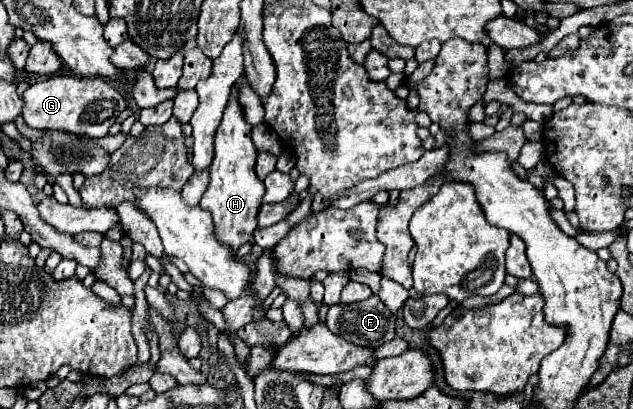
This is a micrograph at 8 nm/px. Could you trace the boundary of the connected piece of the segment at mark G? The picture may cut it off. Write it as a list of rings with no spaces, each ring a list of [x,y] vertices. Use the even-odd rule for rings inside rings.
[[[53,75],[47,81],[31,85],[23,93],[23,119],[29,127],[35,129],[59,129],[59,131],[69,131],[75,135],[85,135],[85,137],[105,137],[109,133],[109,127],[115,123],[117,115],[127,107],[125,99],[121,93],[105,79],[83,79],[83,77],[73,77],[73,75]]]

